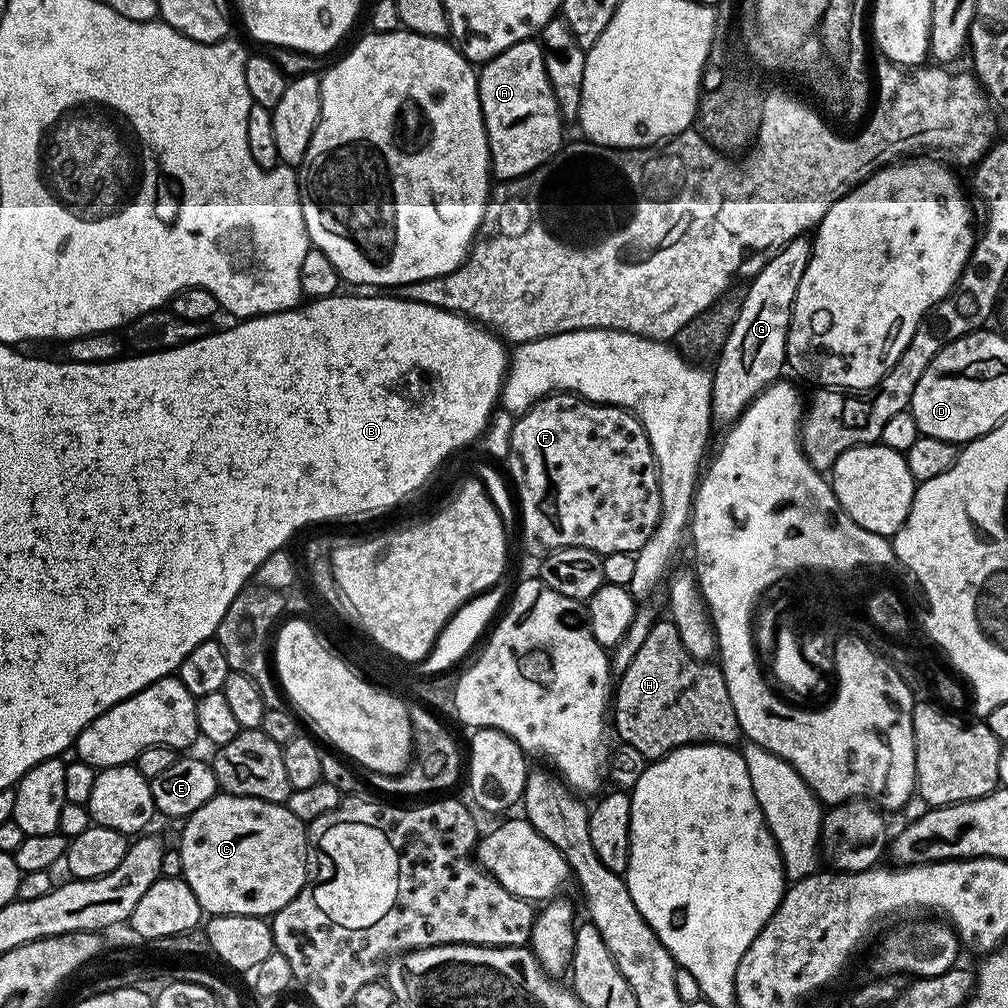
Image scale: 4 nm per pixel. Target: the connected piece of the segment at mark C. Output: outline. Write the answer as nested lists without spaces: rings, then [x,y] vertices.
[[[217,794],[183,821],[184,833],[178,847],[182,854],[182,879],[194,890],[201,909],[212,916],[246,914],[271,917],[303,890],[310,876],[310,849],[305,825],[283,804],[271,804],[258,798]]]

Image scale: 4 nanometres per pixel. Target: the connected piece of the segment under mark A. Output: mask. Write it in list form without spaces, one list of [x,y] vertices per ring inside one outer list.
[[[539,39],[523,40],[488,60],[479,69],[476,77],[478,98],[484,115],[484,125],[488,135],[488,153],[492,159],[492,176],[497,181],[517,180],[520,176],[541,168],[547,160],[560,151],[564,140],[566,121],[560,116],[550,78],[546,78],[544,50]]]

